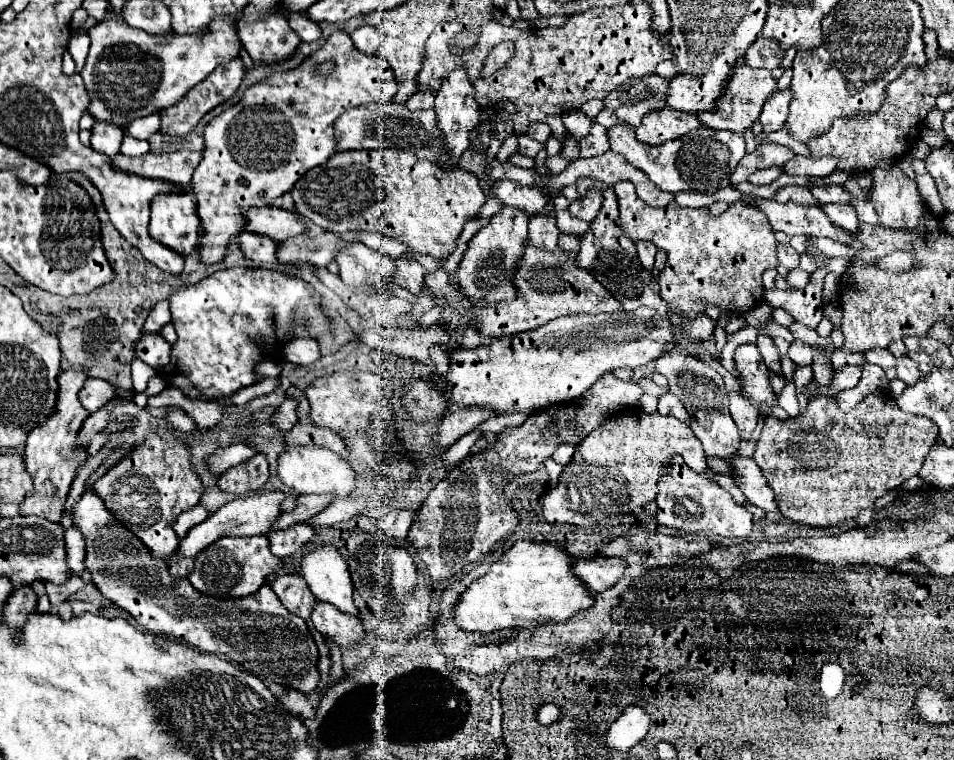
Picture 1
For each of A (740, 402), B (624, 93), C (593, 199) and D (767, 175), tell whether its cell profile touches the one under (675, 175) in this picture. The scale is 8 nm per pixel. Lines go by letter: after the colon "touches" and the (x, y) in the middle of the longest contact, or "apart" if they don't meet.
A: apart
B: touches (628, 123)
C: apart
D: apart

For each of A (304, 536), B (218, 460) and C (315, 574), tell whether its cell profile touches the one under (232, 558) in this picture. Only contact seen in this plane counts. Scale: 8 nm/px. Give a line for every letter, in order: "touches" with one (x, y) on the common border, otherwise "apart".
A: touches (271, 550)
B: apart
C: apart

